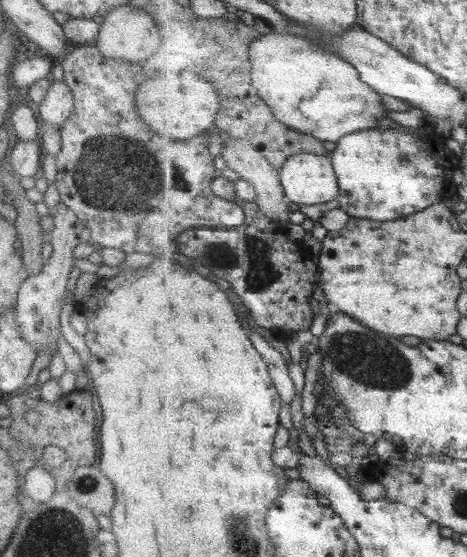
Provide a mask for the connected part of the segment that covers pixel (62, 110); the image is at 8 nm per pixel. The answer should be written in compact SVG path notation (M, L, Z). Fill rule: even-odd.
M52 81L46 90L44 99L35 106L39 121L58 130L73 110L73 95L62 81Z

